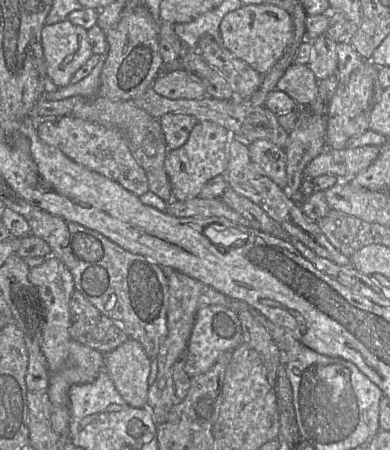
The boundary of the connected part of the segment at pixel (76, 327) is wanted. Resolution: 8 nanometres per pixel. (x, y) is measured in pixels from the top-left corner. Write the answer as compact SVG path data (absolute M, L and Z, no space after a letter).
M76 290L70 299L70 316L72 339L102 354L110 354L129 339L119 324L103 315Z

